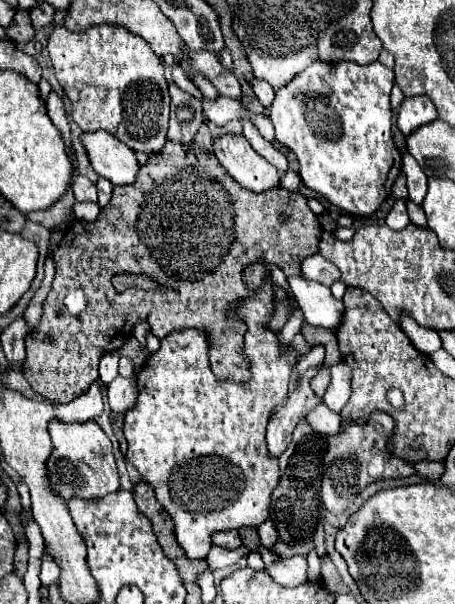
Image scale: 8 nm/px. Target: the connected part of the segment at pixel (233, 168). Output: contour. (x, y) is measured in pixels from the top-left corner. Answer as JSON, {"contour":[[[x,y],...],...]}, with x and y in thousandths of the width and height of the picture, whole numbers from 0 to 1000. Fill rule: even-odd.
{"contour":[[[495,220],[468,227],[464,253],[499,280],[499,286],[538,313],[560,320],[613,310],[613,286],[596,270],[565,257],[534,224]]]}

